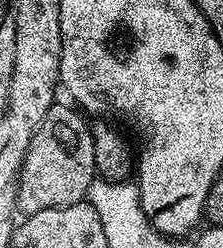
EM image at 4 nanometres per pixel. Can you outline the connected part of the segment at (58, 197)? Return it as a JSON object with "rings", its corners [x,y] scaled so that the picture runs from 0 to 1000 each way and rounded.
{"rings":[[[242,411],[238,431],[211,440],[211,472],[139,552],[121,633],[94,669],[76,827],[117,871],[193,843],[265,843],[368,815],[404,782],[435,706],[426,569],[404,500],[381,500],[386,468],[341,427],[274,411]]]}

